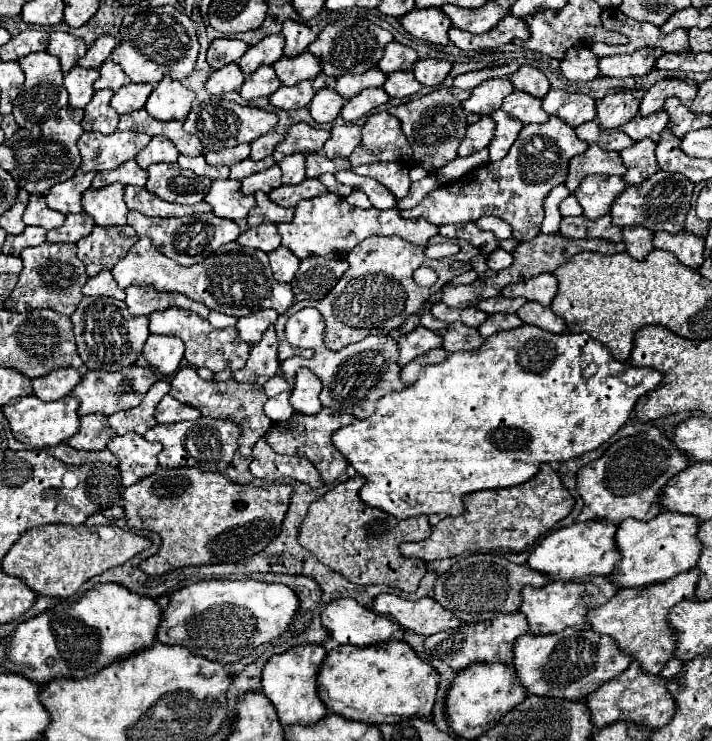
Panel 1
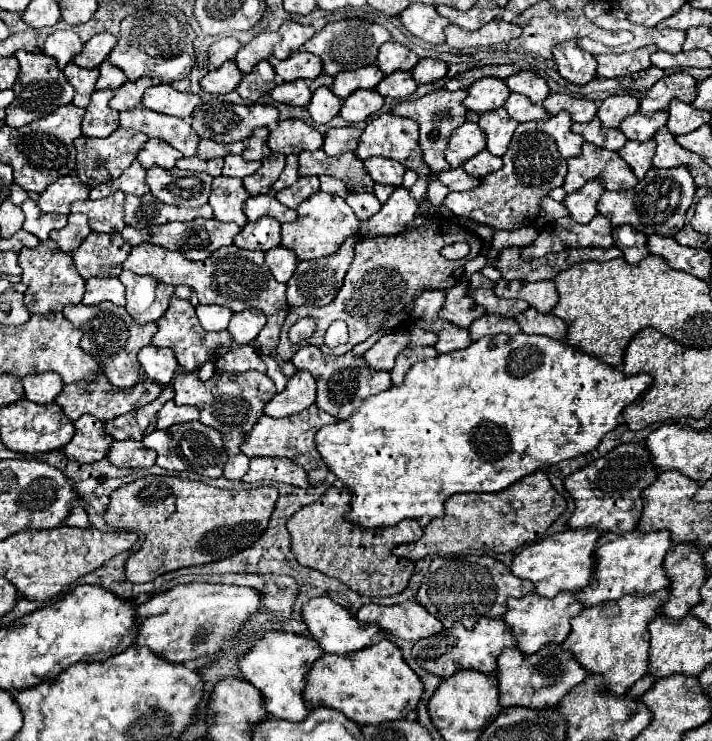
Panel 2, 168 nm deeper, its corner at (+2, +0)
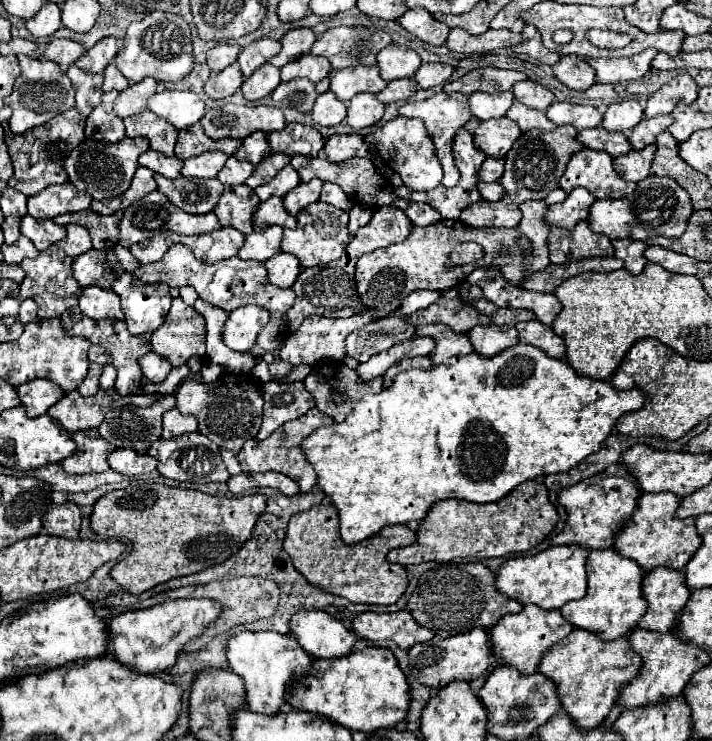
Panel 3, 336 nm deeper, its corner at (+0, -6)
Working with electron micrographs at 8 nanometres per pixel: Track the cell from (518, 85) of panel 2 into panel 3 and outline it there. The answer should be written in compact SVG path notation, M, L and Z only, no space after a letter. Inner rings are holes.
M526 79L526 81L522 81L522 83L516 83L516 85L512 87L512 93L514 93L514 97L516 97L520 103L524 103L526 107L530 107L530 109L540 109L540 111L548 109L548 107L552 105L552 101L554 101L552 91L548 91L546 87L542 87L542 85L536 83L536 81L530 81L530 79Z

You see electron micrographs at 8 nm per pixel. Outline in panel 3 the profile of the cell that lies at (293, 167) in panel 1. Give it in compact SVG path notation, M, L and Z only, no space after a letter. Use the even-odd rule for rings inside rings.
M288 163L270 183L266 183L264 187L256 187L254 189L254 193L258 193L258 197L260 197L260 201L266 201L266 199L270 199L270 197L284 197L290 189L294 189L296 185L300 183L300 177L298 177L298 173L294 171L294 167Z

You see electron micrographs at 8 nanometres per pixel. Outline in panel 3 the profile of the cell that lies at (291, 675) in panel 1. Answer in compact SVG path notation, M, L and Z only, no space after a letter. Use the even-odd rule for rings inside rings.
M242 631L230 637L226 645L226 657L230 669L244 679L248 709L262 715L278 715L280 711L288 709L286 697L292 681L300 675L306 675L312 665L312 657L298 647L298 639L294 639L294 635L280 635L272 631Z

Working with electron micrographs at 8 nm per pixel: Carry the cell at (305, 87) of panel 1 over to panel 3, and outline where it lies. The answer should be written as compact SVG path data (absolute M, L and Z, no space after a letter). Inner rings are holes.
M294 79L294 81L280 83L274 89L272 99L280 107L292 107L300 113L308 113L312 111L312 105L316 99L314 83L310 83L308 79Z

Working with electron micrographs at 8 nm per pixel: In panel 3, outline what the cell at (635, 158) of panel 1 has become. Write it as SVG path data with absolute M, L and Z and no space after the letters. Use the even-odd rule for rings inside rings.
M648 145L642 151L628 151L626 155L620 155L614 159L614 169L618 171L618 175L622 175L628 181L642 181L650 175L650 165L652 165L652 157L654 157L656 145Z

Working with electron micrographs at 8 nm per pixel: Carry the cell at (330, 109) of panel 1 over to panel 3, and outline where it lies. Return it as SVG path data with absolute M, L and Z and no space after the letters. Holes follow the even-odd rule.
M326 91L316 97L312 119L320 127L334 127L346 117L346 103L342 103L332 91Z

